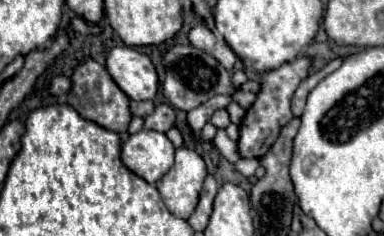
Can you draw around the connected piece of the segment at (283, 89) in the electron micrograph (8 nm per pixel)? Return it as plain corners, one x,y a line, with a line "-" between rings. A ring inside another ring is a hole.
297,57
297,59
281,65
279,69
273,69
273,71
267,71
261,75
261,91
257,93
255,103
247,109
247,113
239,125
237,145
239,145
241,157
257,157
257,159
263,157
269,151
269,147
273,145
273,141
277,139
281,127
293,119
291,97
293,97
295,89
299,87
299,83
307,77
309,63
311,63
311,59

